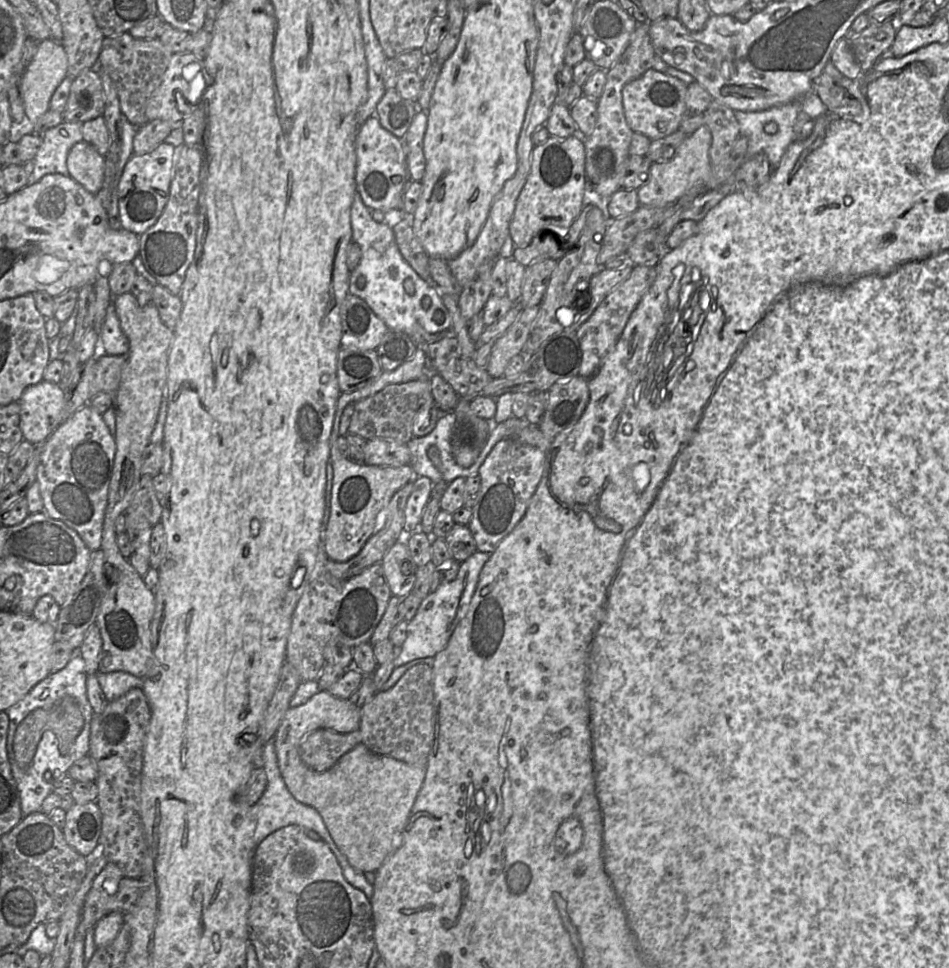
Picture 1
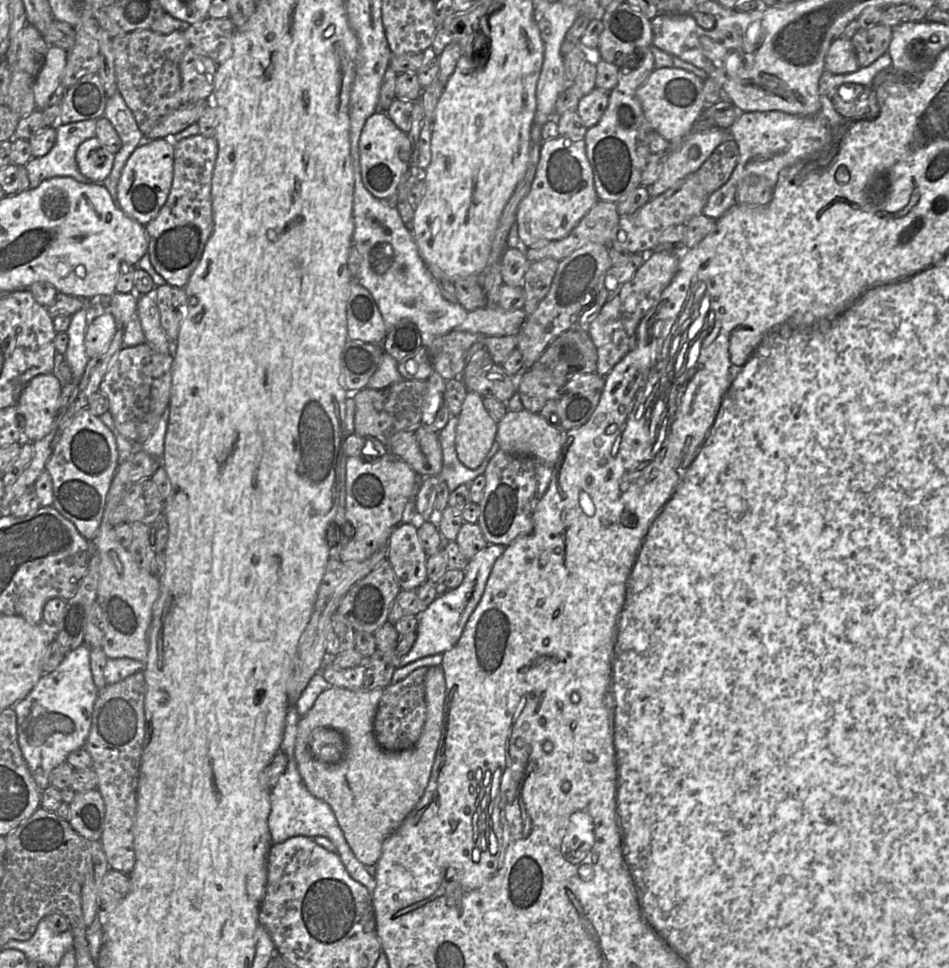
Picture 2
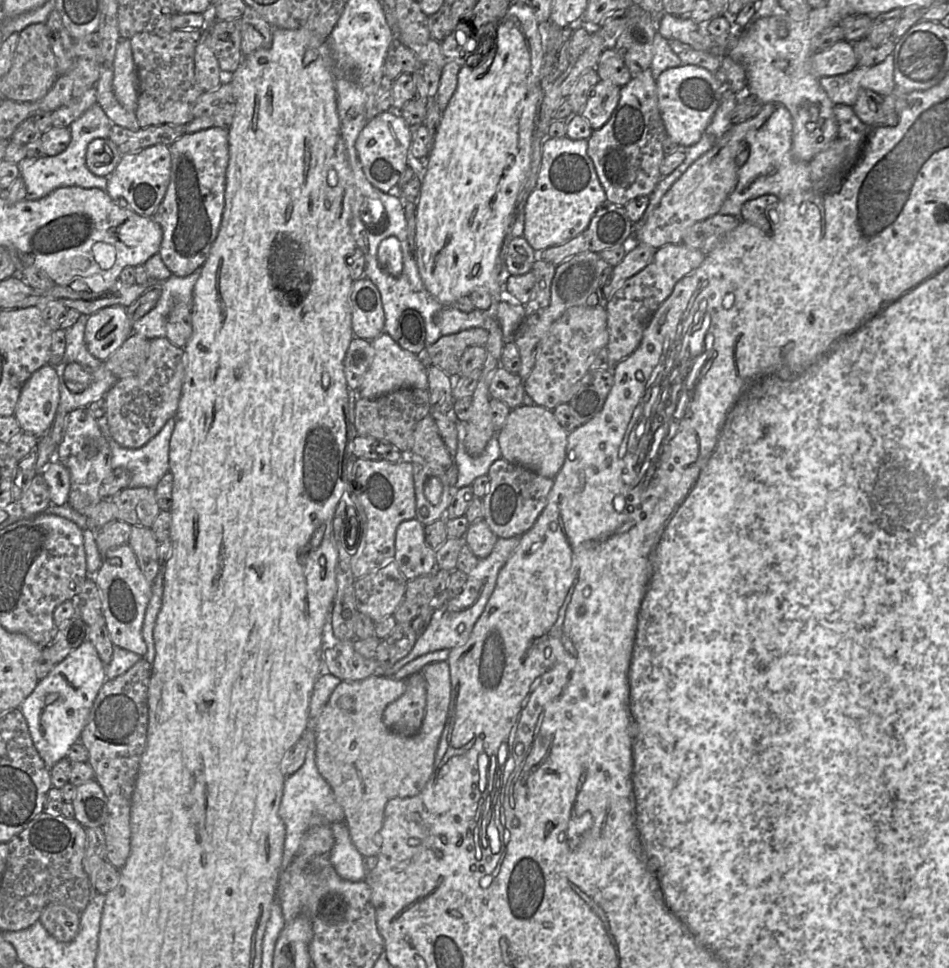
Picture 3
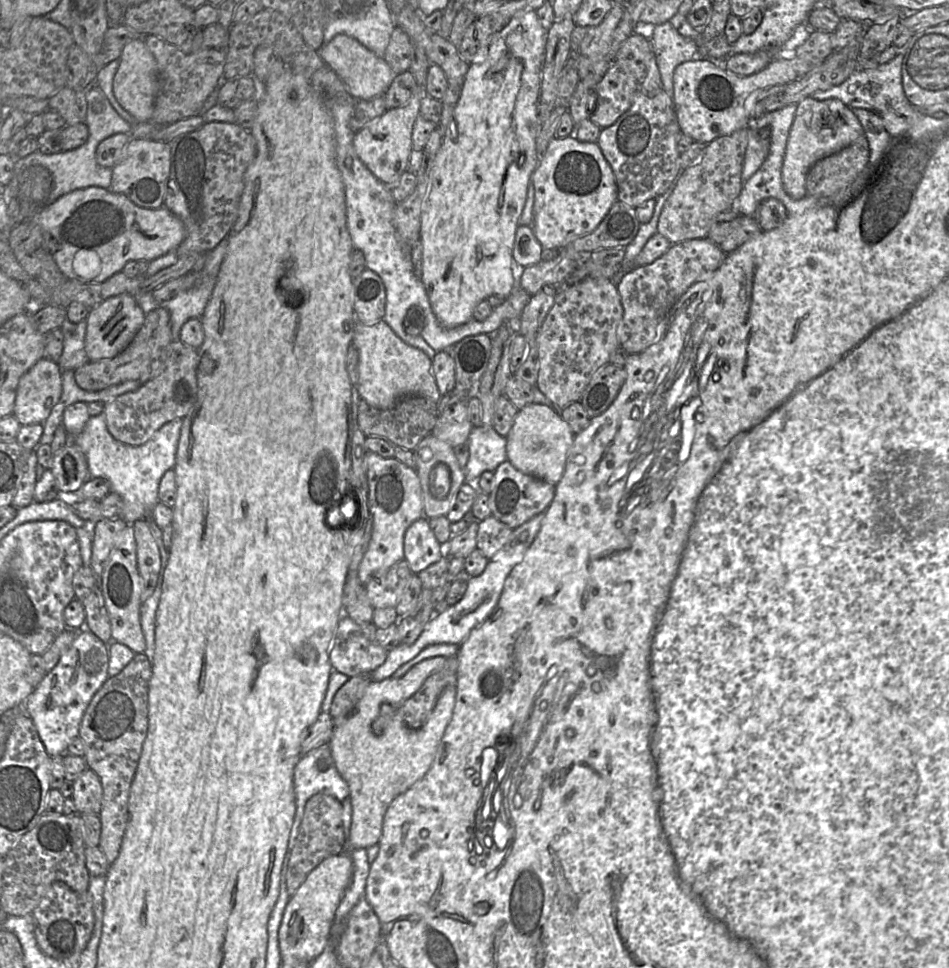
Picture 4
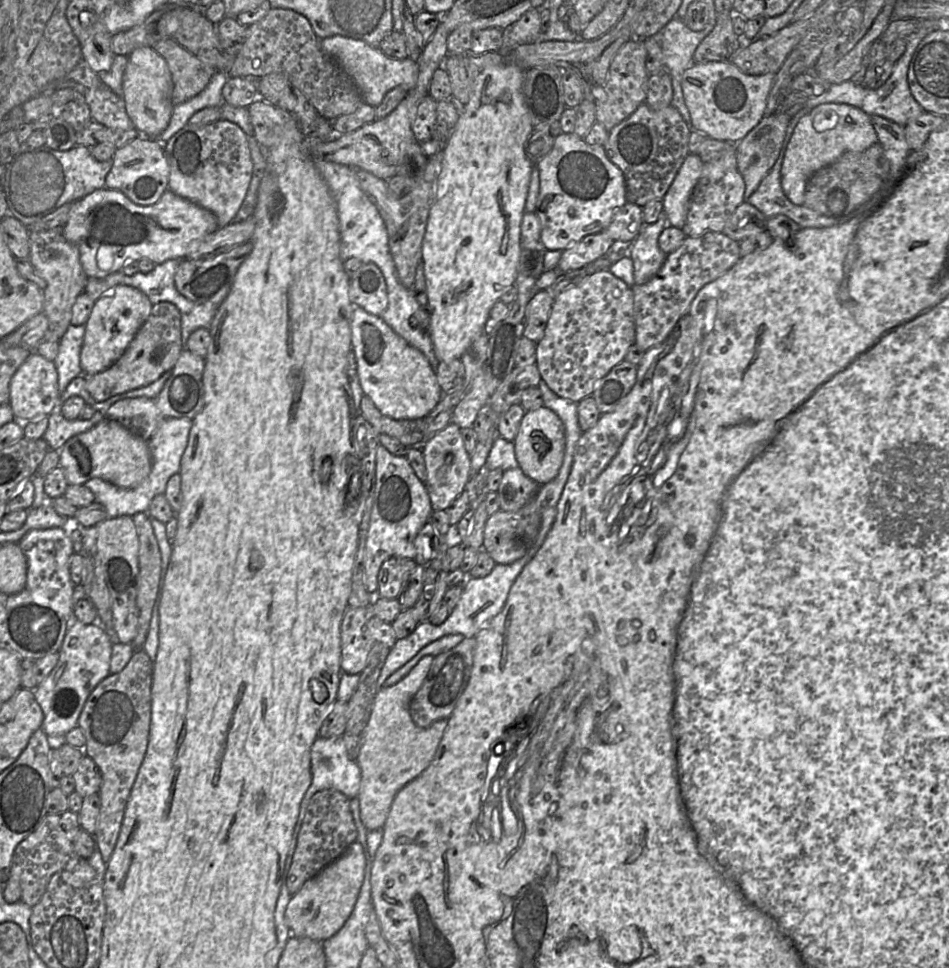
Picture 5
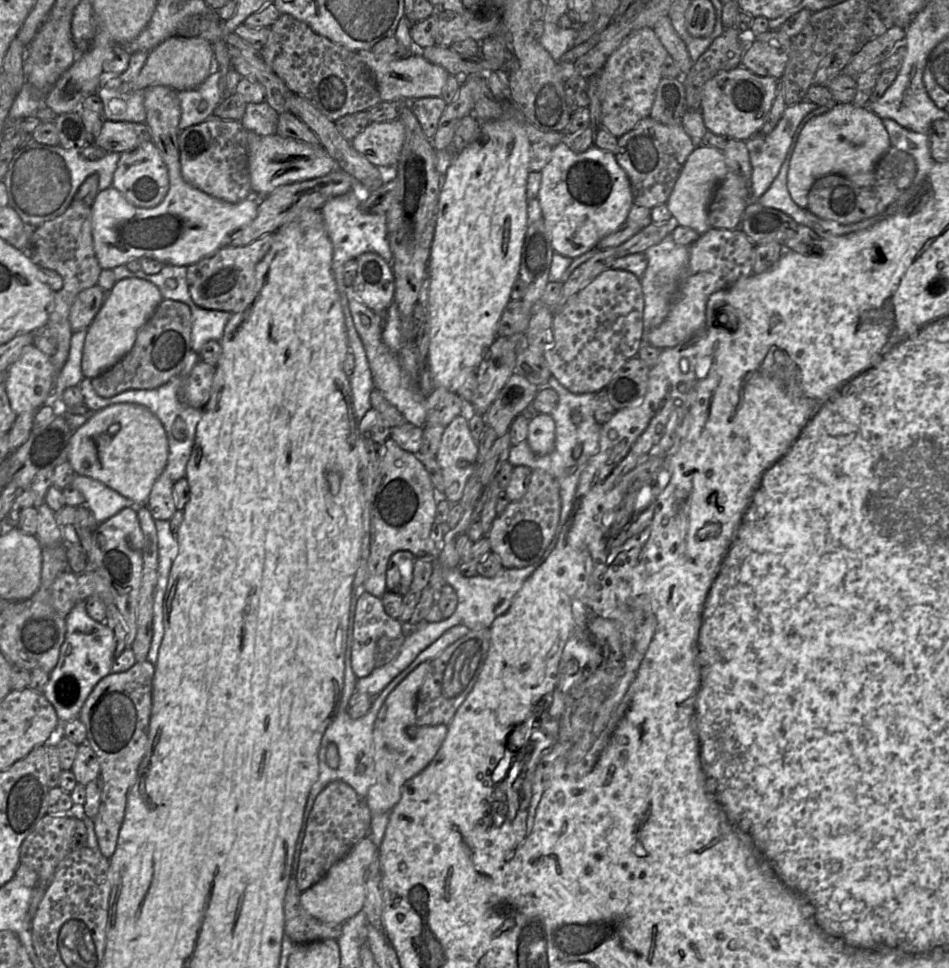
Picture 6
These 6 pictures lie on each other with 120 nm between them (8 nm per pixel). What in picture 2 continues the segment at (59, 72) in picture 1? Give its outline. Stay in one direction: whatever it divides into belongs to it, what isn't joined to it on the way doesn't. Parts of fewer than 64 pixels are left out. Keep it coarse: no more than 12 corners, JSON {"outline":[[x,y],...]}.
{"outline":[[50,45],[33,84],[36,110],[61,87],[67,52]]}

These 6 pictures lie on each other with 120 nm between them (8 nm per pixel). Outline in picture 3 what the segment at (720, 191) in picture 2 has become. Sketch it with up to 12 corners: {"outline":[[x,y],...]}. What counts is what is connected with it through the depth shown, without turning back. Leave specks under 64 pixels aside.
{"outline":[[778,106],[744,138],[749,156],[720,214],[746,201],[813,189],[792,153],[793,120]]}

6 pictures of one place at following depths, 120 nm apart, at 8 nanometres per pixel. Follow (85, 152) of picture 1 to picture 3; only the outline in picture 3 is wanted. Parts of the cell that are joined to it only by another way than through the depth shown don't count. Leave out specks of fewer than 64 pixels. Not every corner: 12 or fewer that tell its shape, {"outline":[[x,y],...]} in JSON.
{"outline":[[109,138],[87,147],[86,165],[109,177],[122,156]]}

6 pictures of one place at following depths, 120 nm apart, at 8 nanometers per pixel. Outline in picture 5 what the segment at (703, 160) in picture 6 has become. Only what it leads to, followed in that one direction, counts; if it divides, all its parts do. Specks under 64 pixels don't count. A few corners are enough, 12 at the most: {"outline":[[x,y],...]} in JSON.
{"outline":[[689,153],[662,199],[669,225],[682,228],[704,162]]}

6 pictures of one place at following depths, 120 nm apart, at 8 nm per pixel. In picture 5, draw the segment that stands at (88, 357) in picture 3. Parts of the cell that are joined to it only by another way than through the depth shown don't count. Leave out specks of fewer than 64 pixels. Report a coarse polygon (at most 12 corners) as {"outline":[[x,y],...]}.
{"outline":[[70,325],[54,360],[60,394],[83,374],[85,325]]}

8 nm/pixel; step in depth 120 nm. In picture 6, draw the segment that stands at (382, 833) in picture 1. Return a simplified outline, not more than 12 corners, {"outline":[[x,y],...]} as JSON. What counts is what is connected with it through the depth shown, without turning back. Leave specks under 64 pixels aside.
{"outline":[[421,663],[386,698],[373,730],[375,782],[363,803],[390,813],[433,760],[444,724],[419,726]]}

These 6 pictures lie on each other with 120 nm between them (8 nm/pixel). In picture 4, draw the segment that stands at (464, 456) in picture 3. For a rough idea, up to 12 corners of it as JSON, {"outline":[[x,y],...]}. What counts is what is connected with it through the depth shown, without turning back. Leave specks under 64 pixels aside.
{"outline":[[491,426],[472,427],[466,483],[507,461],[506,439]]}

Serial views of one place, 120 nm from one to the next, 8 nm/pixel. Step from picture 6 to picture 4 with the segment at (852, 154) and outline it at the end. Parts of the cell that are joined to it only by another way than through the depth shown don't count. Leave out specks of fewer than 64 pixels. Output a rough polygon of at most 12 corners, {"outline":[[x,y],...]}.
{"outline":[[837,99],[797,104],[782,186],[806,195],[810,168],[863,128]]}

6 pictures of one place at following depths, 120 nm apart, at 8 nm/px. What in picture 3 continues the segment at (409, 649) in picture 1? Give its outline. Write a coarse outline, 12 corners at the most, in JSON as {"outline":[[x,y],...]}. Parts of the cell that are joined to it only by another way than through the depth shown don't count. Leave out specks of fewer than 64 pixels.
{"outline":[[520,536],[499,538],[467,575],[462,592],[432,609],[410,653],[419,656],[463,645]]}

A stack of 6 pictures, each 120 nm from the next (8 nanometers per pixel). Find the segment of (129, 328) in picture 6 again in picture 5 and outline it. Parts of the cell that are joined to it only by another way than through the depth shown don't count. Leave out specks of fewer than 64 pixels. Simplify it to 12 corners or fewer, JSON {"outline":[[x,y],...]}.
{"outline":[[119,284],[96,300],[83,374],[114,364],[153,304]]}

